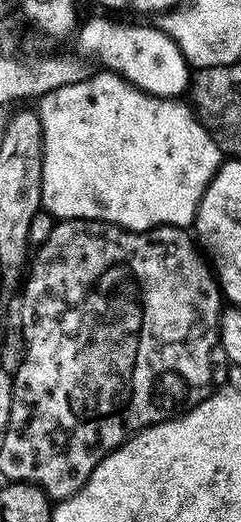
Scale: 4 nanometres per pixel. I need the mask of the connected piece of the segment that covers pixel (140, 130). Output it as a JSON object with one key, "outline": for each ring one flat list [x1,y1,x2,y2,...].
{"outline":[[104,69,90,74,88,79,75,85,63,85,63,89,55,89,36,100,35,110,43,125,43,189,41,190,41,206,54,220,62,219,98,219,104,223,113,223,116,227,126,227,129,231,150,231,152,227,192,228,193,219,197,215,197,206,207,189,207,185,221,168,223,156,219,145,207,133,188,102,176,99,161,99,158,95,149,95,135,85,131,85,120,75,114,75]]}

